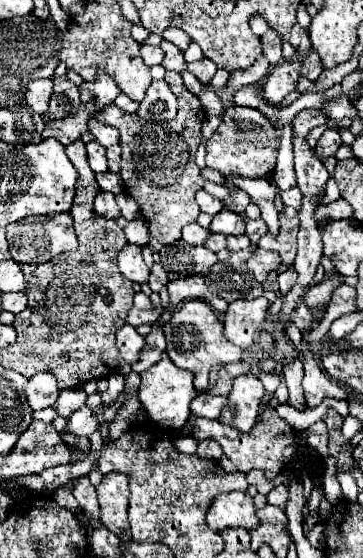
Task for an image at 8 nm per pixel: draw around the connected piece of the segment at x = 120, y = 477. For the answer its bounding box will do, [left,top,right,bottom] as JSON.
[96,472,132,542]

